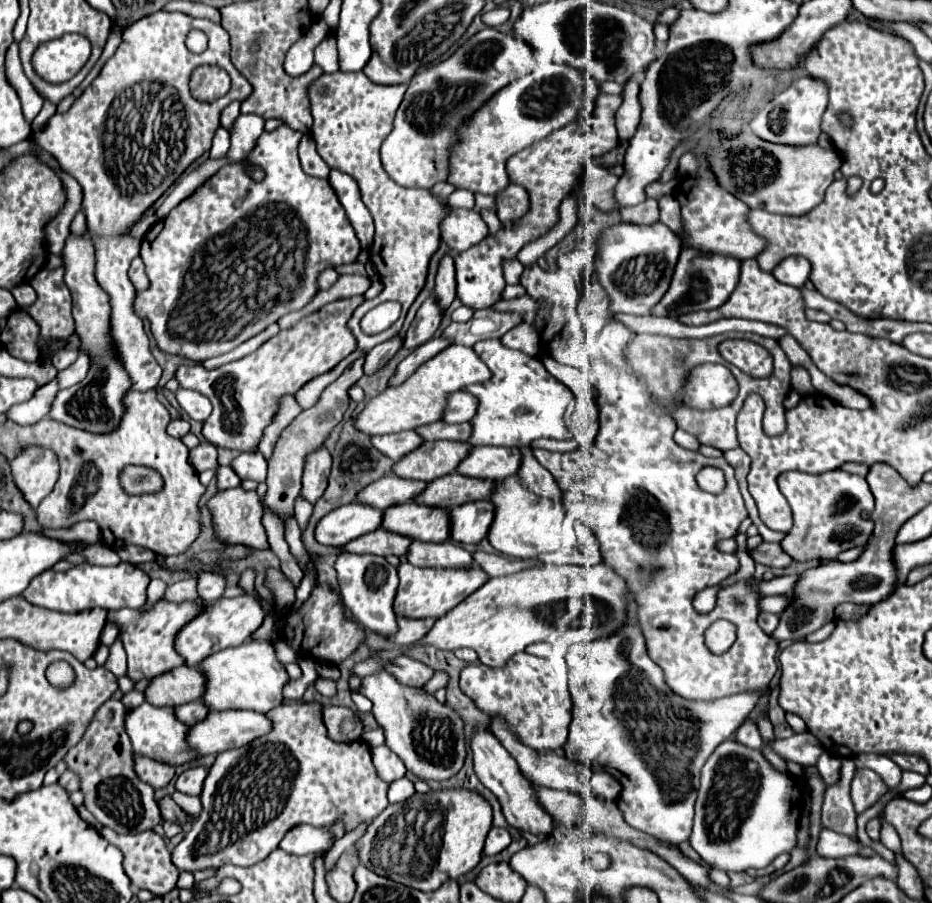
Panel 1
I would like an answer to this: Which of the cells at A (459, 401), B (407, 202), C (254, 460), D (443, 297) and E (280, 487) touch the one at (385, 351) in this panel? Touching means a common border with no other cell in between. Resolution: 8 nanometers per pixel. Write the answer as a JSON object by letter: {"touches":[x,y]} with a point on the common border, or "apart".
{"A":"apart","B":{"touches":[382,342]},"C":"apart","D":"apart","E":{"touches":[362,365]}}

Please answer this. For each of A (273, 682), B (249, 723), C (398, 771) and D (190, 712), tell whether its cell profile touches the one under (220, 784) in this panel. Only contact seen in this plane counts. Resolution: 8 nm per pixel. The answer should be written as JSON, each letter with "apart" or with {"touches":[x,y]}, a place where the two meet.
{"A":{"touches":[275,707]},"B":{"touches":[252,740]},"C":{"touches":[375,768]},"D":"apart"}

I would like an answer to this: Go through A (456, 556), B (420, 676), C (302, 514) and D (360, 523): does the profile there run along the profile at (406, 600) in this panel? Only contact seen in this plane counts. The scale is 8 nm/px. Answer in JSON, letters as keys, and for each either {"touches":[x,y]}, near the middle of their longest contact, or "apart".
{"A":{"touches":[439,567]},"B":"apart","C":"apart","D":"apart"}

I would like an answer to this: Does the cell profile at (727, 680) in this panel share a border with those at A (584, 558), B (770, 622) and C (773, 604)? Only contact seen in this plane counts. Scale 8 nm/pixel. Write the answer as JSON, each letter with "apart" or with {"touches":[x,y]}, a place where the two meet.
{"A":{"touches":[595,536]},"B":{"touches":[761,628]},"C":{"touches":[758,604]}}

